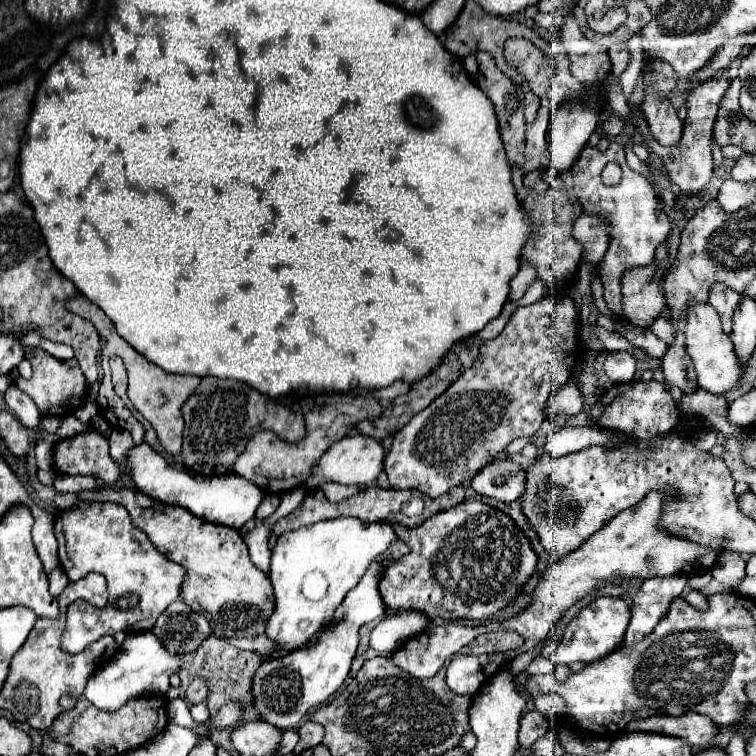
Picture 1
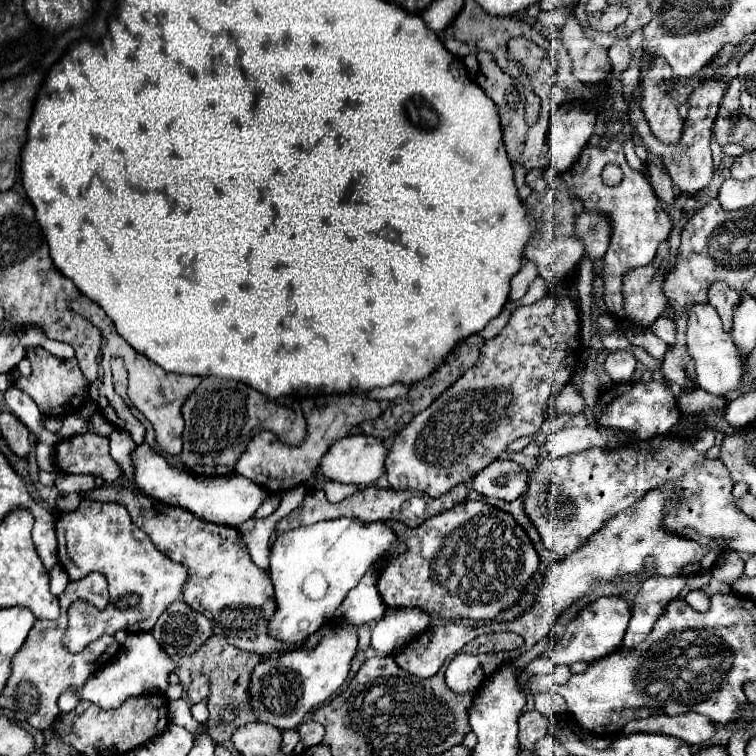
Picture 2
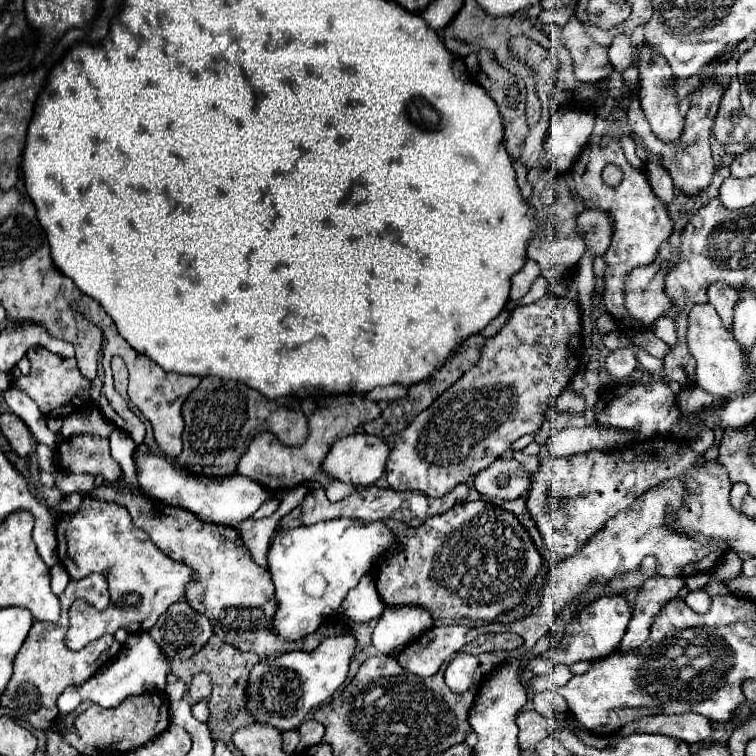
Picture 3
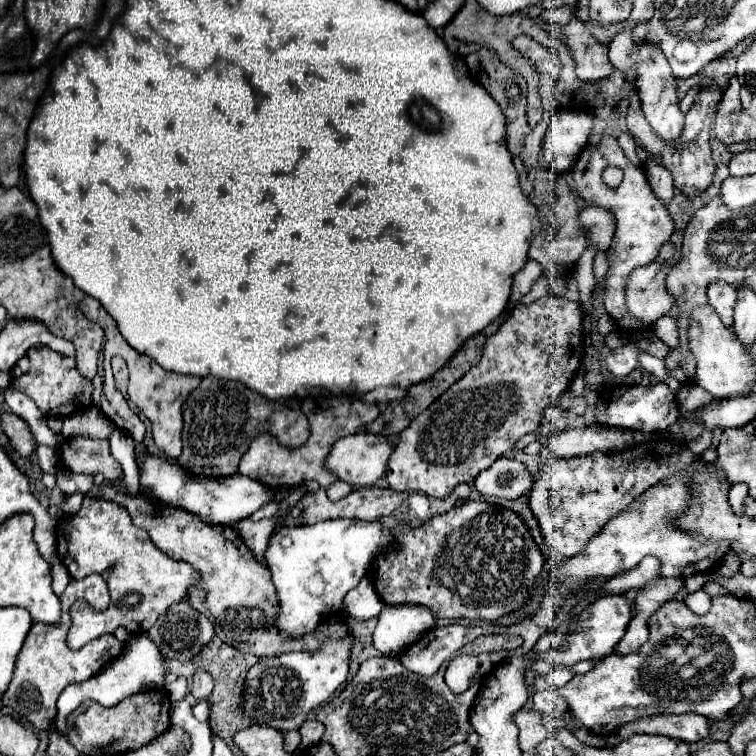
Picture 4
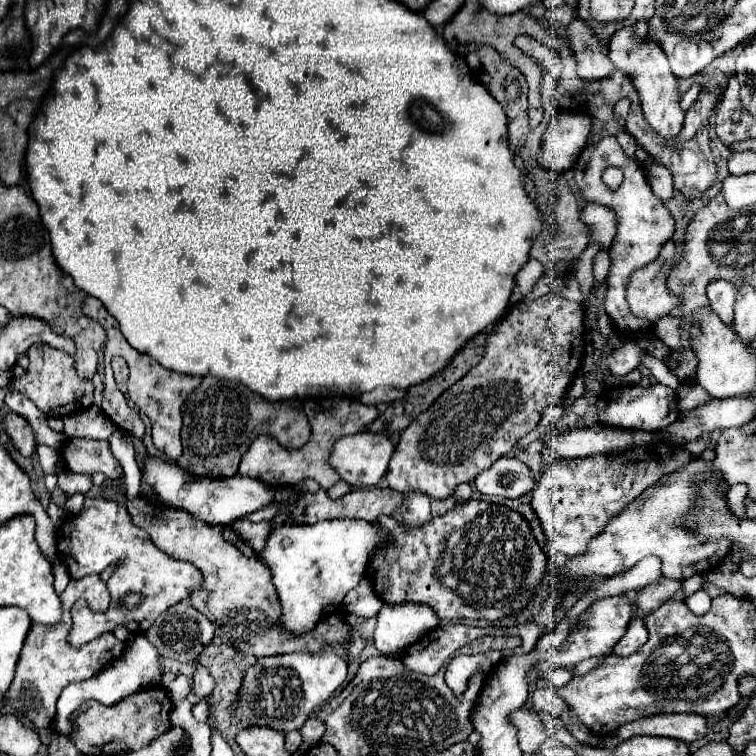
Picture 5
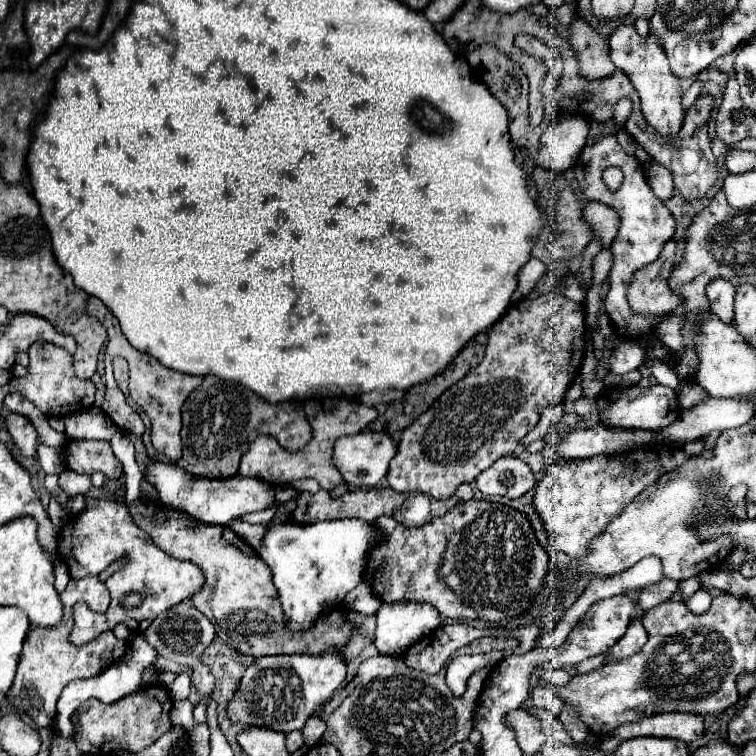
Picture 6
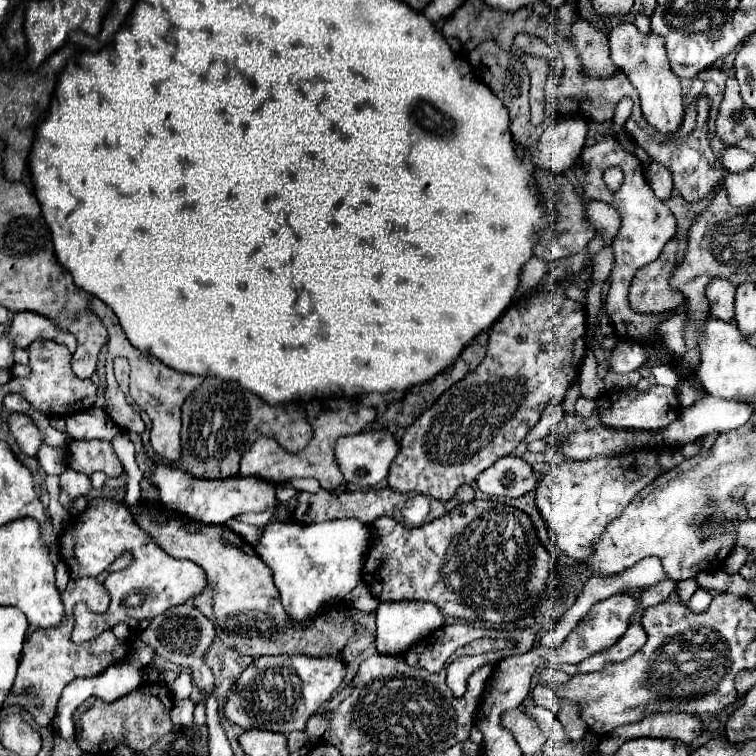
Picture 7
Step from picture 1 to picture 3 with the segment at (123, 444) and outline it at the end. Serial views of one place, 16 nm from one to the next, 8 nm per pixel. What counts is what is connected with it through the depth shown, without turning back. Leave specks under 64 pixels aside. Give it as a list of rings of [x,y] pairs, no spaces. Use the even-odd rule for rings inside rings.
[[[114,430],[110,434],[110,450],[112,450],[112,458],[122,466],[122,472],[124,472],[124,480],[126,484],[130,486],[132,492],[138,490],[136,486],[136,466],[134,466],[134,460],[132,460],[132,454],[134,454],[134,440],[130,438],[128,432],[124,430]]]

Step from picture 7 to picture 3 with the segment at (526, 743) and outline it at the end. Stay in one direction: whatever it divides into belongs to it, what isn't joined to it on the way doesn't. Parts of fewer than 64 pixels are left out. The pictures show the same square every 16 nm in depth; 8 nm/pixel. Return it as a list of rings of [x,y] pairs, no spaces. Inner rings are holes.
[[[524,710],[524,712],[518,714],[516,722],[518,722],[518,728],[520,728],[520,734],[518,734],[520,748],[534,752],[536,744],[542,740],[542,732],[540,732],[540,728],[544,728],[542,714],[536,712],[536,710]]]

